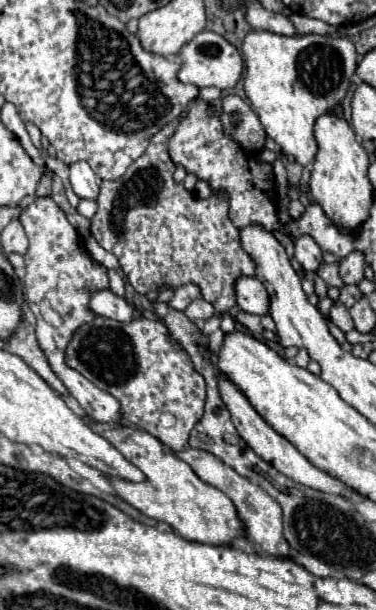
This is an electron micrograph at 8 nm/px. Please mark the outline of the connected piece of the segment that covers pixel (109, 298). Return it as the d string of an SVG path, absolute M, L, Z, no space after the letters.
M109 289L105 291L95 291L91 295L91 311L101 315L101 317L107 317L107 319L115 319L115 321L133 321L139 313L137 309L133 307L133 303L125 301L123 297L117 297L113 295Z

